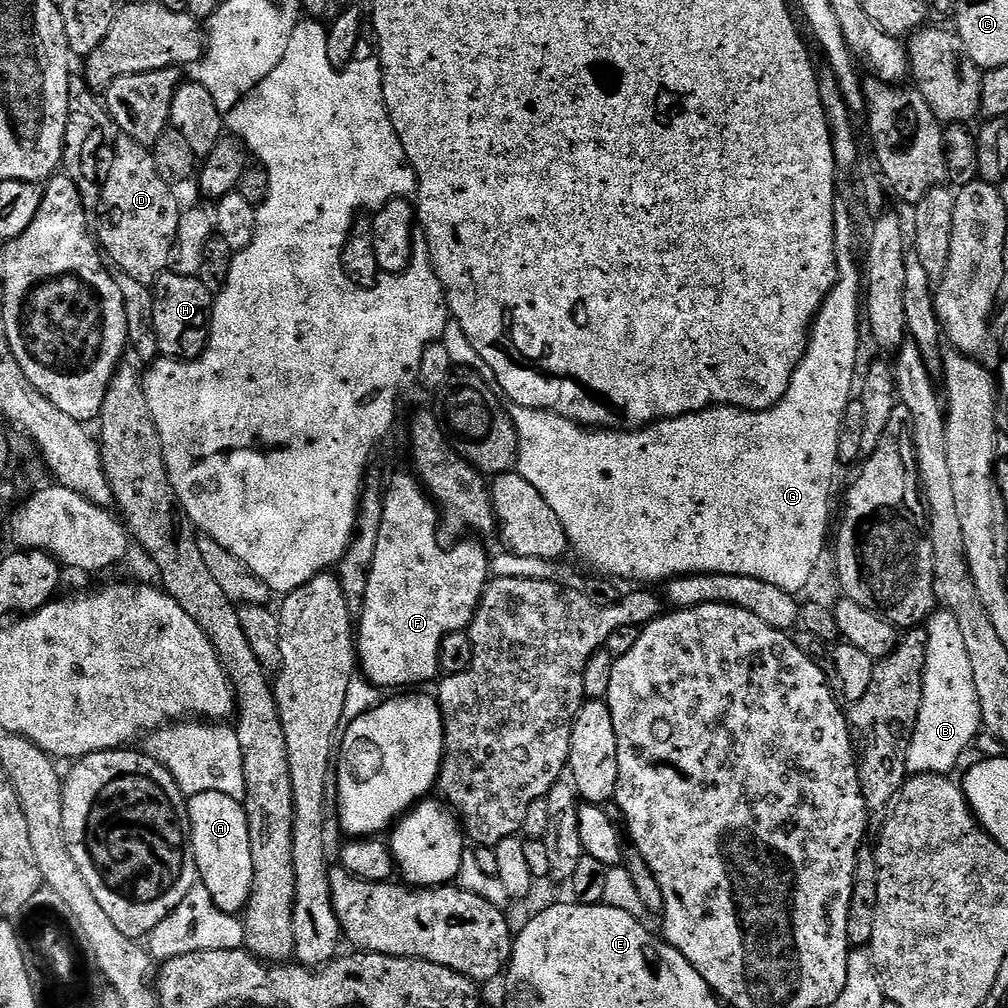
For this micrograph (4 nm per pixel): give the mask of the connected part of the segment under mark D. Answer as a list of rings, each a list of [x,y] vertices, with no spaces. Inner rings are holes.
[[[127,138],[117,139],[116,153],[98,197],[98,244],[103,255],[113,265],[116,263],[123,275],[134,278],[134,282],[155,285],[156,279],[173,263],[182,204],[172,192],[175,192],[173,185],[160,177],[152,153],[145,145]]]

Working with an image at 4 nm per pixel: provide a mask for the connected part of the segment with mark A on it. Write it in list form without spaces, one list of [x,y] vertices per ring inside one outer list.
[[[217,792],[189,796],[186,800],[186,828],[190,833],[190,851],[203,891],[208,893],[218,910],[233,914],[243,913],[250,898],[254,870],[254,858],[250,858],[250,830],[243,803]]]

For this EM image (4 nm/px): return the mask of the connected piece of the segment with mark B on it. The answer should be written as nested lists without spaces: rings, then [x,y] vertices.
[[[940,610],[927,621],[928,658],[924,671],[922,706],[918,714],[916,729],[912,735],[912,745],[908,751],[908,771],[951,773],[952,767],[960,760],[960,755],[982,732],[980,719],[980,699],[974,686],[974,674],[967,650],[967,640],[955,613]]]

